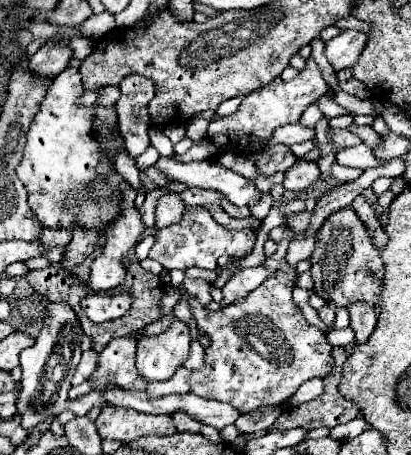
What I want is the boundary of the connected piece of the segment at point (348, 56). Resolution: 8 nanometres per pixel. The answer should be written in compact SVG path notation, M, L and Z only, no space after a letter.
M345 30L343 34L325 42L325 56L335 72L349 68L357 62L361 50L365 48L365 38L367 34L361 34L357 30Z

